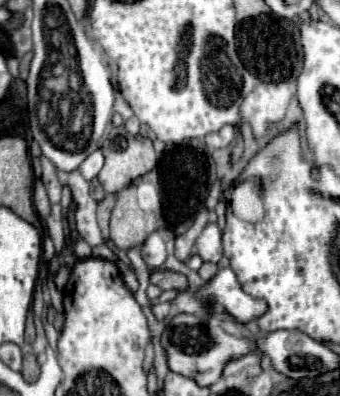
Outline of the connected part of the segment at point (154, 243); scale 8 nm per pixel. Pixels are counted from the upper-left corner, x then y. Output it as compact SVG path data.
M153 232L145 244L141 246L141 254L143 260L147 262L147 266L151 268L161 268L165 258L167 258L167 250L165 250L165 238L159 232Z

